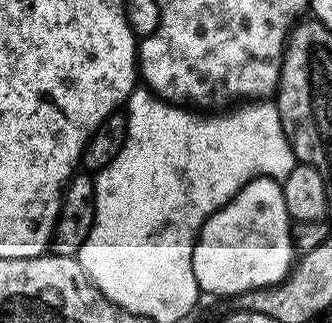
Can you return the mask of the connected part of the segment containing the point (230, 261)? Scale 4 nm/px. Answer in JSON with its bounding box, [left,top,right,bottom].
[192,179,296,297]

